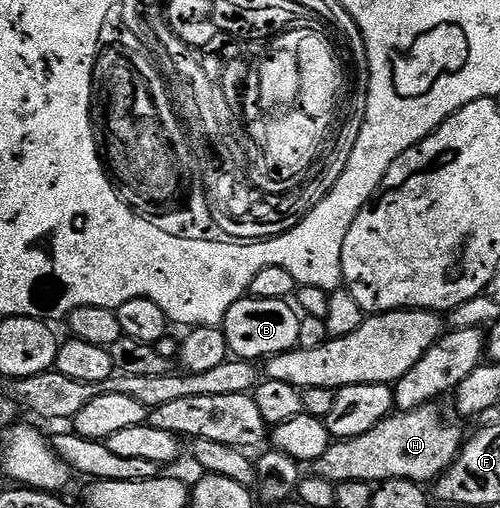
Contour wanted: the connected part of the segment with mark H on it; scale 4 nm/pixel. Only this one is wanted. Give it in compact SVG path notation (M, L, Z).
M427 403L415 411L388 415L361 437L332 442L331 448L313 464L313 471L336 485L354 479L372 485L389 479L412 479L427 485L451 468L464 442L462 429L443 416L439 405Z

